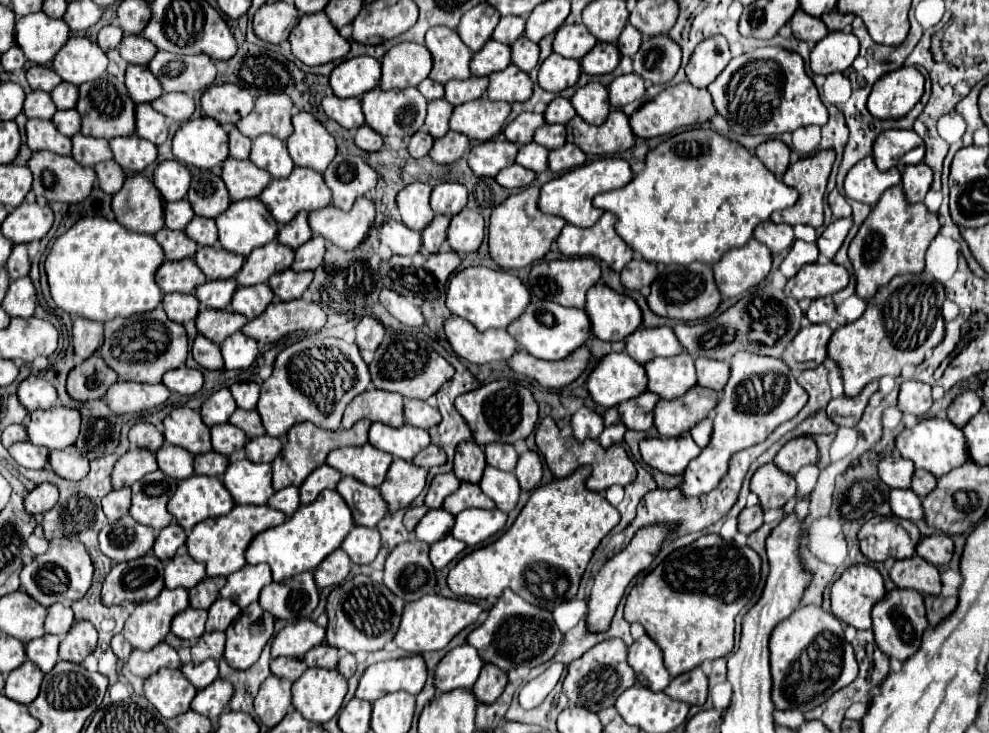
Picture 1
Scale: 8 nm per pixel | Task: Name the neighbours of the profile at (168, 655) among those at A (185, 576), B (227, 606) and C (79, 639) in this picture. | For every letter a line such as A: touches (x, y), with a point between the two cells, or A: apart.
A: apart
B: apart
C: apart

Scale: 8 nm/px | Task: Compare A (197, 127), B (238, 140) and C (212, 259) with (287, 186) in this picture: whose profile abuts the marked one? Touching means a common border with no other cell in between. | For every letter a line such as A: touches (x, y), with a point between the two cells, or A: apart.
A: apart
B: apart
C: apart

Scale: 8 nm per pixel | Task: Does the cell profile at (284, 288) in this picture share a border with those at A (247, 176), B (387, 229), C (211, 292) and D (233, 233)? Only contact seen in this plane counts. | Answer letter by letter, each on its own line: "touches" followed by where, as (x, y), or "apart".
A: apart
B: apart
C: apart
D: apart

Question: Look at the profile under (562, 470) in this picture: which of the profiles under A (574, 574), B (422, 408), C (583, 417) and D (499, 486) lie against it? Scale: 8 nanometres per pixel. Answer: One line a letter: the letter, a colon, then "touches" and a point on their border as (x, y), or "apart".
A: touches (575, 470)
B: apart
C: touches (584, 439)
D: apart

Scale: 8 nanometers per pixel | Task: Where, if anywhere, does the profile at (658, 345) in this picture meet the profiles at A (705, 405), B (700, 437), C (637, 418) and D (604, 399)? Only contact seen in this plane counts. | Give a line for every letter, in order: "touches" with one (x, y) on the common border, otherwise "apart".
A: apart
B: apart
C: apart
D: touches (633, 358)

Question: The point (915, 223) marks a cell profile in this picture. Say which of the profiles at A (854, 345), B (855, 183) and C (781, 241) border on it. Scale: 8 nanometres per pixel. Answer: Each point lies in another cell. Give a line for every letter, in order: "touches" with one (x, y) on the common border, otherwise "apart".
A: touches (891, 279)
B: touches (884, 191)
C: apart

